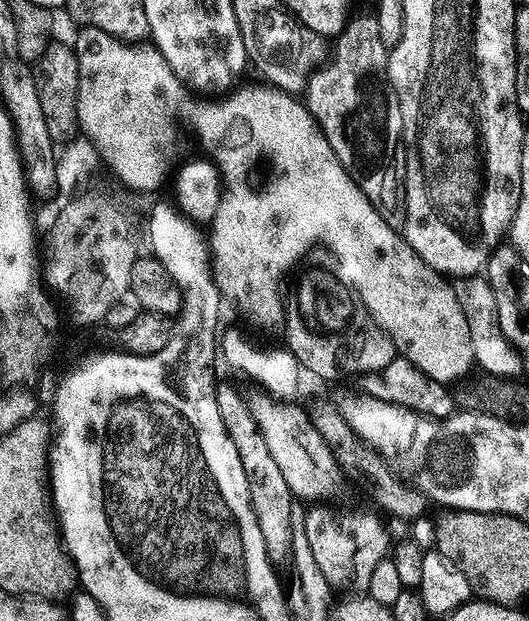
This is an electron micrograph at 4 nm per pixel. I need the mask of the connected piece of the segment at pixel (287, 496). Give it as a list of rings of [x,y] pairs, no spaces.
[[[220,381],[215,388],[215,403],[217,412],[221,412],[221,424],[225,424],[225,432],[229,432],[229,440],[237,447],[241,456],[241,468],[245,468],[245,480],[249,484],[249,494],[257,520],[261,524],[261,534],[265,536],[267,554],[272,563],[286,563],[291,556],[291,502],[293,495],[289,484],[285,484],[285,476],[277,469],[277,463],[265,444],[265,436],[261,436],[261,428],[255,419],[255,411],[230,386]]]

